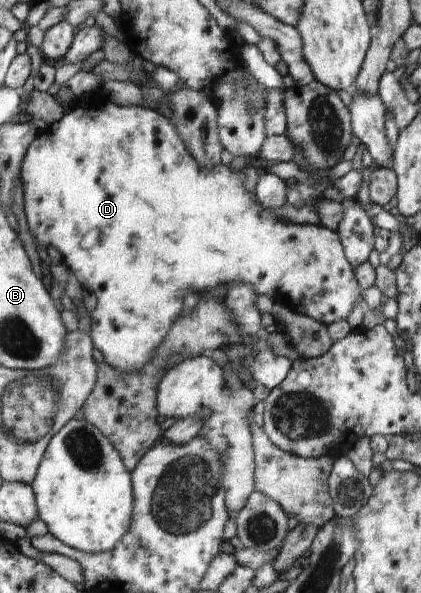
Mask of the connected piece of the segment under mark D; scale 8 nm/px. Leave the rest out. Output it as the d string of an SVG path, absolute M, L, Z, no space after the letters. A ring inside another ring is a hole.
M108 101L94 109L67 111L53 127L43 130L28 146L22 162L20 179L23 186L23 208L25 218L29 220L29 230L35 236L35 242L47 242L57 248L65 264L71 268L79 284L97 296L96 308L89 312L91 318L91 337L93 346L103 354L104 361L122 373L135 373L152 362L156 351L167 338L177 316L183 308L183 298L189 290L205 292L219 286L249 285L256 294L265 294L302 315L310 316L325 326L337 321L345 321L356 305L363 290L359 286L354 268L344 254L344 245L336 231L321 225L292 223L285 219L272 217L246 189L246 175L243 171L233 171L222 162L211 169L201 167L187 144L176 131L173 123L160 112L142 106L121 106ZM89 232L95 232L95 238L87 238Z

